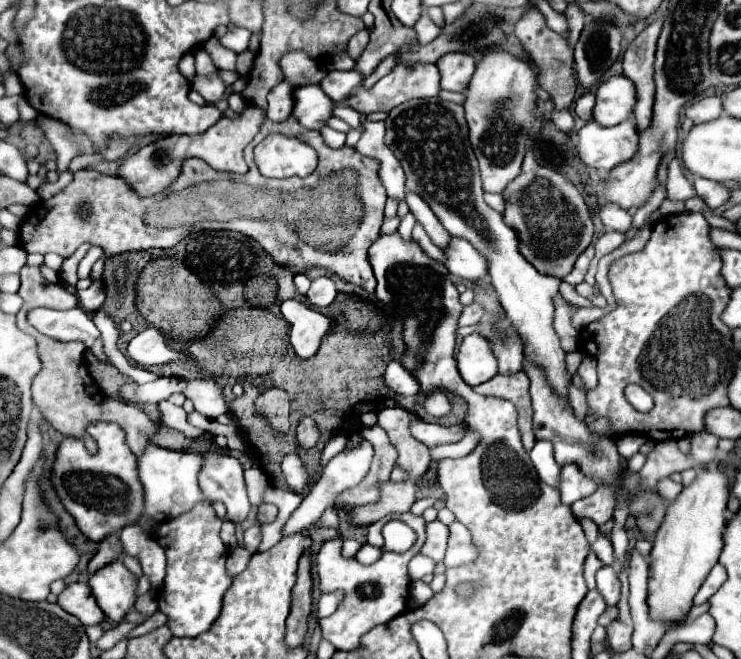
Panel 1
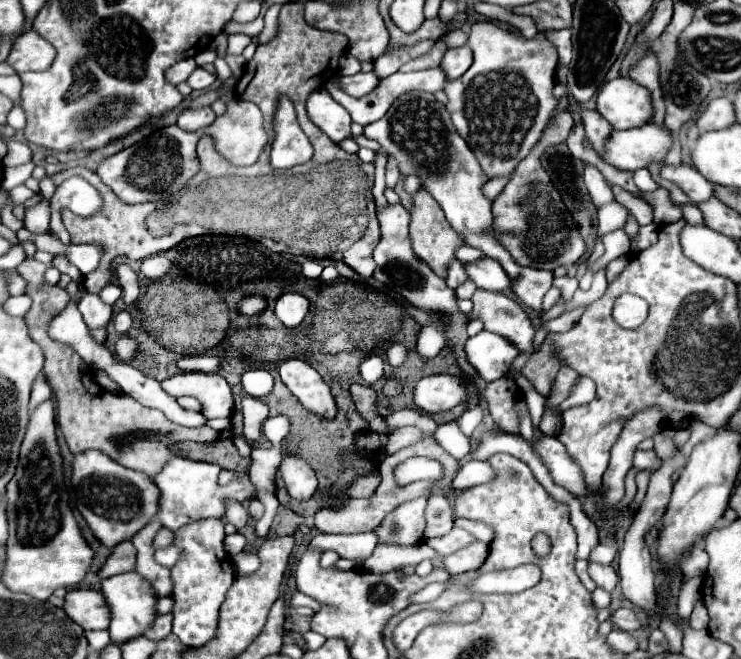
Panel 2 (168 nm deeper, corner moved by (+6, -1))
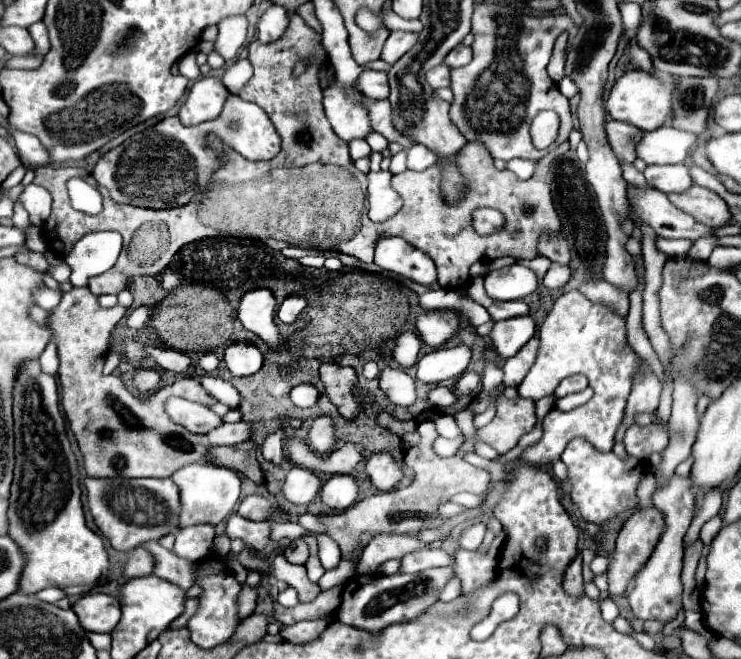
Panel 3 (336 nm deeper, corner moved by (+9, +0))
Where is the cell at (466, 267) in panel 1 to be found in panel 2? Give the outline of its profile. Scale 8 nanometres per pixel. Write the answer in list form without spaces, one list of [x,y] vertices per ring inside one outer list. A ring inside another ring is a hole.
[[[487,257],[487,259],[475,261],[465,267],[469,271],[469,279],[473,279],[479,289],[497,291],[497,293],[509,291],[509,275],[501,269],[501,265],[497,261]]]

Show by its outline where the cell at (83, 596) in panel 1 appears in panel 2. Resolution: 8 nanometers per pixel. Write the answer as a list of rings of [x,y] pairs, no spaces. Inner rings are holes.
[[[73,589],[67,593],[63,609],[85,631],[109,627],[109,607],[105,605],[105,599],[99,591]]]

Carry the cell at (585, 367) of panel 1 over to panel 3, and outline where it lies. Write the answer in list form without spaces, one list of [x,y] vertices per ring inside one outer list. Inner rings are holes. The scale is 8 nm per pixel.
[[[586,388],[586,390],[582,390],[582,392],[568,394],[568,396],[560,398],[560,400],[556,402],[556,408],[560,408],[560,410],[572,410],[572,408],[578,408],[578,406],[586,404],[590,398],[592,398],[592,390]]]

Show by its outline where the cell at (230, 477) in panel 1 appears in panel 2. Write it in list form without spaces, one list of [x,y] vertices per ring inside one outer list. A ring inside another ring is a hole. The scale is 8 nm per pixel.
[[[229,501],[227,503],[227,521],[231,523],[231,525],[235,525],[237,529],[241,529],[241,527],[245,527],[245,523],[247,523],[247,513],[245,513],[245,509],[243,509],[243,505],[241,503],[237,503],[237,501]]]

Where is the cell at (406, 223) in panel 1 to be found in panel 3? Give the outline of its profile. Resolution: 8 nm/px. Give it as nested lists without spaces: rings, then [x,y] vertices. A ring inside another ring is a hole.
[[[401,151],[397,153],[396,155],[393,155],[391,158],[391,164],[389,171],[392,174],[401,173],[402,171],[405,171],[407,169],[406,166],[406,152]]]

